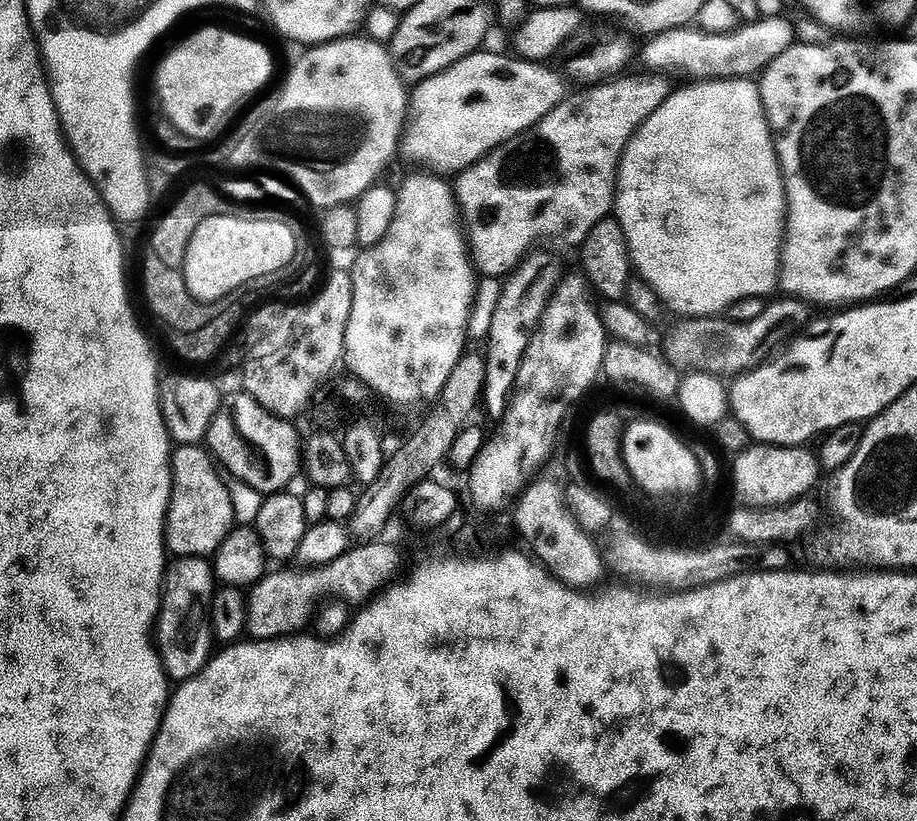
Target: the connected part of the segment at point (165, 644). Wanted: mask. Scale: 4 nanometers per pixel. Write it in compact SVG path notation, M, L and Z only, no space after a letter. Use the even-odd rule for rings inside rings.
M181 556L167 565L164 590L160 598L160 615L156 617L154 625L154 644L169 681L183 682L194 678L214 655L214 637L210 623L214 595L212 584L214 585L214 568L207 559Z

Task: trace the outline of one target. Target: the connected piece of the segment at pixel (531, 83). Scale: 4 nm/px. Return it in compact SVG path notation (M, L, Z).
M479 50L472 55L465 55L463 58L457 59L446 71L438 73L436 76L429 76L421 79L420 84L416 89L411 89L410 100L412 96L412 105L407 105L406 112L412 115L412 121L407 121L406 127L402 132L402 152L403 155L413 156L416 160L421 160L425 164L425 169L431 170L436 174L448 174L444 172L452 172L451 174L459 174L468 168L472 164L477 164L483 156L487 156L489 152L492 152L495 148L501 148L503 144L507 144L516 139L518 136L524 135L525 132L529 132L535 124L539 124L542 118L546 118L559 104L563 104L566 99L566 93L564 93L565 77L559 72L551 72L550 69L544 68L543 63L533 62L531 60L521 60L519 58L513 58L508 56L495 56L492 52L486 52L487 50Z

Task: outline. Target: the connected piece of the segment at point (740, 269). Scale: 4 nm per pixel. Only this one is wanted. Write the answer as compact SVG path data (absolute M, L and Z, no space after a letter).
M745 78L696 82L688 87L692 88L684 88L681 92L673 91L660 105L660 109L650 114L647 122L628 143L628 148L620 159L620 175L616 178L614 216L620 221L624 236L628 239L628 255L632 258L633 269L638 273L639 279L656 291L661 305L669 313L677 312L675 315L680 318L719 317L727 313L730 306L746 298L768 298L772 291L777 291L788 199L784 196L784 176L780 172L772 129L768 127L768 119L764 117L764 107L760 102L757 85L751 79Z

